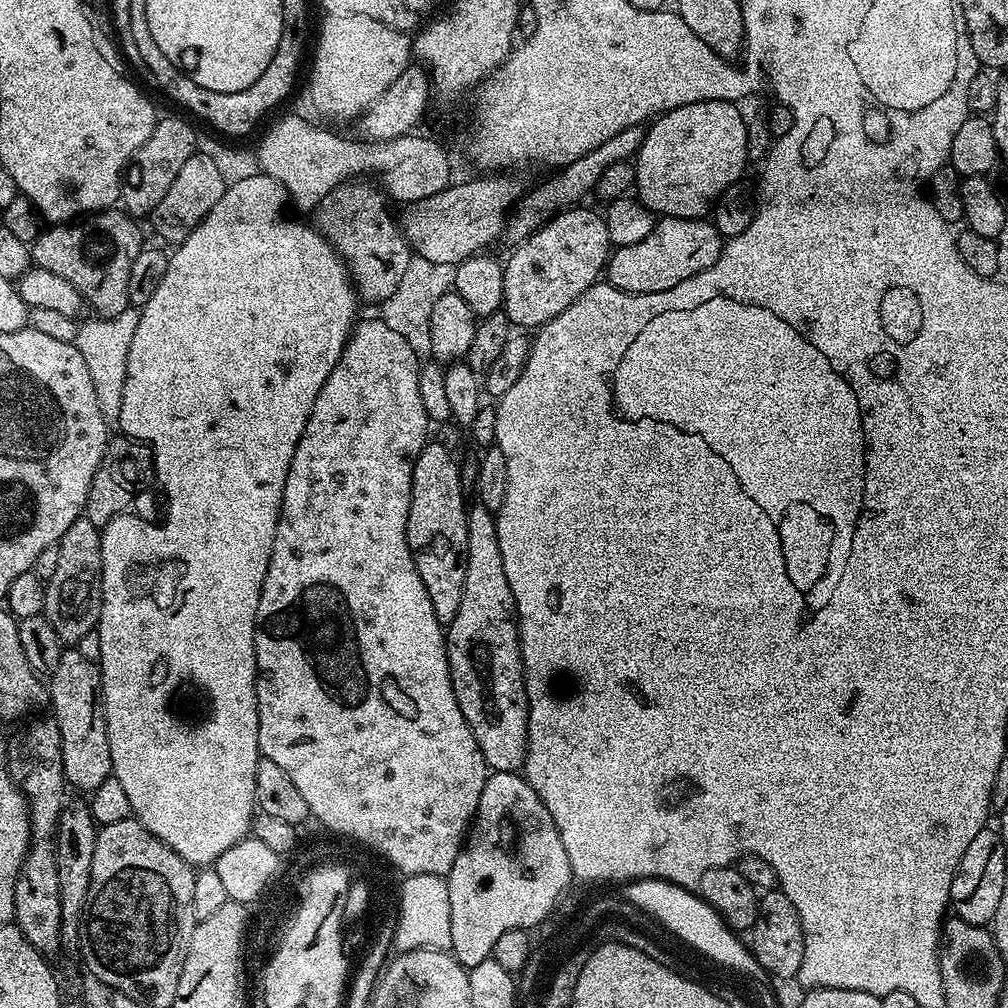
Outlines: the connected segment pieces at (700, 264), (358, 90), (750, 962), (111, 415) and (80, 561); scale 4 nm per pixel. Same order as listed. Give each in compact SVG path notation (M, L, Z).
M661 216L650 230L650 234L642 238L642 242L634 242L634 246L616 248L609 255L606 280L618 290L630 294L658 294L714 266L714 262L718 262L725 243L725 237L721 236L711 219L691 220Z
M358 14L325 15L323 19L320 37L314 40L316 57L312 60L312 81L308 84L312 104L324 116L337 116L340 120L359 117L394 78L410 67L414 53L409 37L397 28Z
M637 880L623 885L623 899L635 905L641 913L649 912L664 928L669 928L684 944L689 944L696 952L701 952L708 960L721 964L724 968L733 968L752 980L765 979L766 974L739 935L729 928L728 923L718 915L695 891L679 888L668 880Z
M129 306L122 310L122 314L93 315L92 320L81 319L76 325L76 349L86 361L86 370L90 370L90 382L94 382L94 394L98 394L102 418L110 426L120 423L122 390L126 386L126 358L130 354L130 338L134 338L134 330L138 330L139 317L140 308Z
M85 515L79 516L62 534L58 544L58 567L44 586L43 615L54 626L61 645L76 646L95 633L100 622L102 606L102 542L101 529L94 526Z

